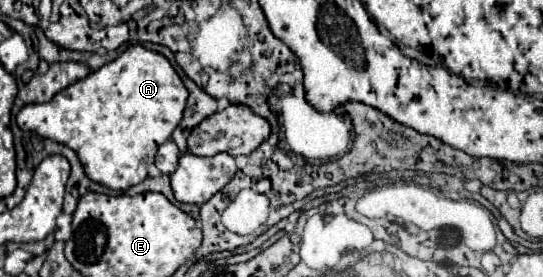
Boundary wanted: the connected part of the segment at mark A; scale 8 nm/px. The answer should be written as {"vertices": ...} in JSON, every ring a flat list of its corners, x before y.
{"vertices":[[135,44,117,60,53,96,53,100,21,108,17,120,21,130,33,130,69,146,93,182,125,192,147,178,147,164,155,160,157,148,179,126,185,102,187,88,169,60]]}

